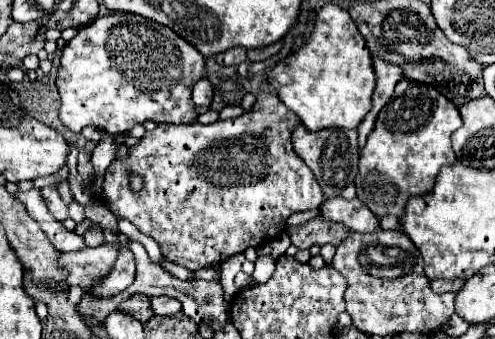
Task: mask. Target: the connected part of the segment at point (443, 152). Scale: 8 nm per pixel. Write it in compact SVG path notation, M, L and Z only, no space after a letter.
M400 80L390 102L380 110L374 130L360 150L360 172L356 176L356 194L376 216L404 212L410 196L422 196L432 190L442 166L456 162L450 136L462 126L456 104L428 84Z

